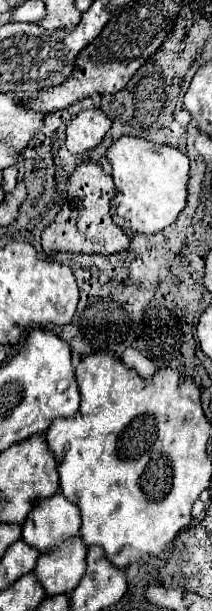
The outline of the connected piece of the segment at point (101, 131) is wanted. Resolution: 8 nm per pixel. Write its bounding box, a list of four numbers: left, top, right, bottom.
[66,110,112,158]

